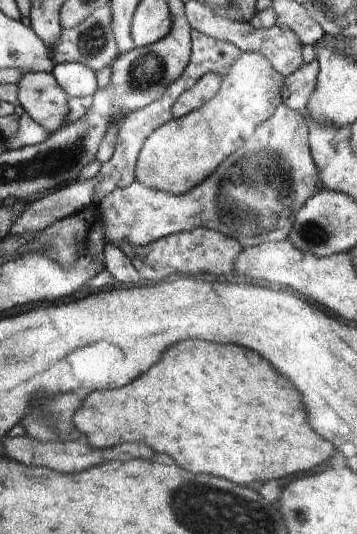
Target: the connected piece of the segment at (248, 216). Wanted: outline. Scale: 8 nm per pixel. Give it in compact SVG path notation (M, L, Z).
M282 104L278 113L273 113L270 121L253 133L250 141L242 149L230 155L230 161L210 177L210 181L202 181L201 185L180 196L163 193L160 190L146 188L139 182L127 187L114 189L95 209L96 220L104 223L107 251L118 249L125 244L146 247L154 241L181 232L190 232L195 228L217 230L229 237L236 238L245 248L267 242L284 242L289 238L297 214L305 206L305 202L321 192L320 171L313 160L312 147L308 147L308 127L303 113L291 110Z

